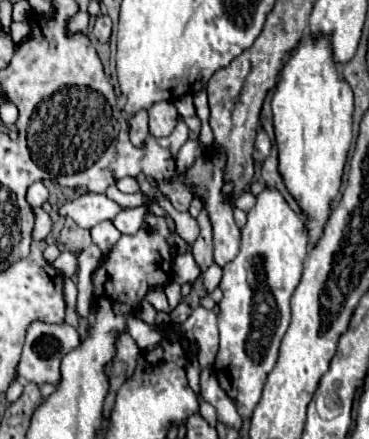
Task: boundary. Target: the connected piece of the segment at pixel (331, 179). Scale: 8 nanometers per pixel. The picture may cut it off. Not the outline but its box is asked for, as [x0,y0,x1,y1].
[271,38,353,250]

